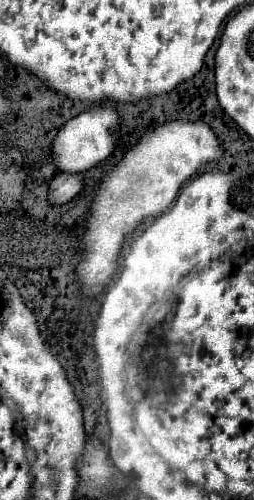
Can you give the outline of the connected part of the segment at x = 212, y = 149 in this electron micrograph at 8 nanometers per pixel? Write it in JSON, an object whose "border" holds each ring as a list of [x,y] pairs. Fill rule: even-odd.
{"border":[[[171,121],[145,135],[137,143],[137,147],[133,147],[117,163],[115,171],[103,179],[103,185],[95,197],[85,235],[87,257],[77,265],[77,275],[87,297],[97,297],[111,281],[125,233],[129,233],[143,217],[155,217],[163,209],[167,209],[183,183],[191,175],[195,175],[201,165],[207,165],[209,161],[217,161],[221,157],[223,151],[209,125],[201,121]]]}

